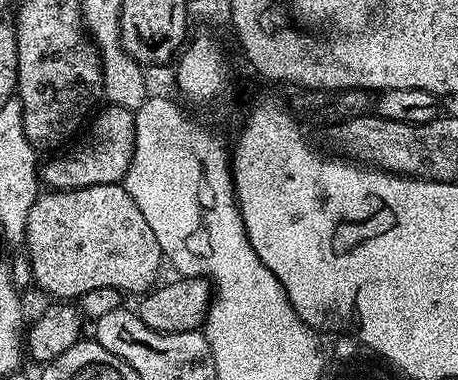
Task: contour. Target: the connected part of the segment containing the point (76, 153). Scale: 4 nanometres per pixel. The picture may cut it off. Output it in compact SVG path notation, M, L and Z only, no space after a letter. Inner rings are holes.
M116 104L103 105L89 121L83 134L66 154L41 165L41 183L50 190L75 190L96 184L121 183L135 150L135 118L133 111Z

